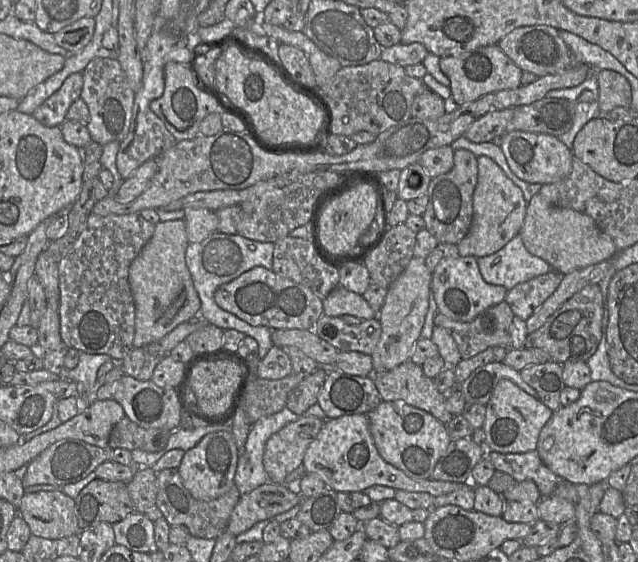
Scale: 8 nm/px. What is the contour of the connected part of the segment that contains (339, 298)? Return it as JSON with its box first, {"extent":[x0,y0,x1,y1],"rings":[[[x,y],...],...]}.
{"extent":[322,285,377,320],"rings":[[[341,285],[322,299],[323,311],[327,316],[353,315],[363,320],[377,317],[375,311],[360,294],[349,291]]]}

